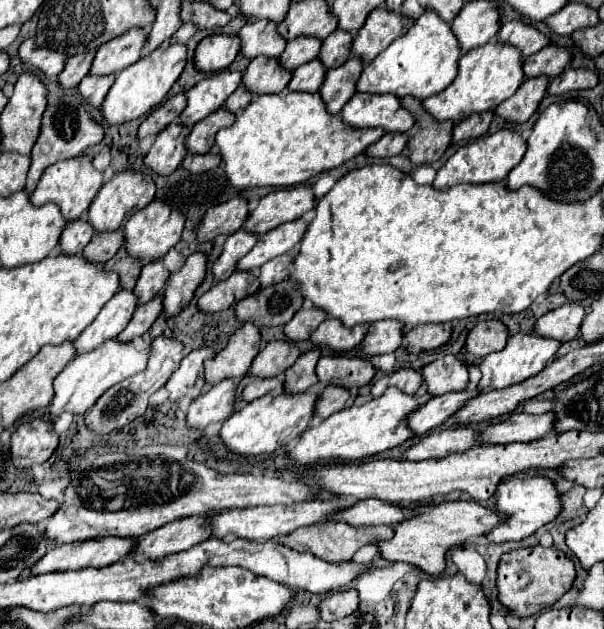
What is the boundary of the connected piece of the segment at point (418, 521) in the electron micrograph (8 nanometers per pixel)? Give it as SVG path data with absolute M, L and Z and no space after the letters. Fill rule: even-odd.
M444 501L440 505L430 503L428 509L418 511L404 523L396 523L394 537L390 541L374 543L380 551L380 557L386 561L402 561L418 567L428 575L442 575L446 567L446 551L462 545L468 537L486 535L490 529L500 525L502 515L482 507L476 501Z

